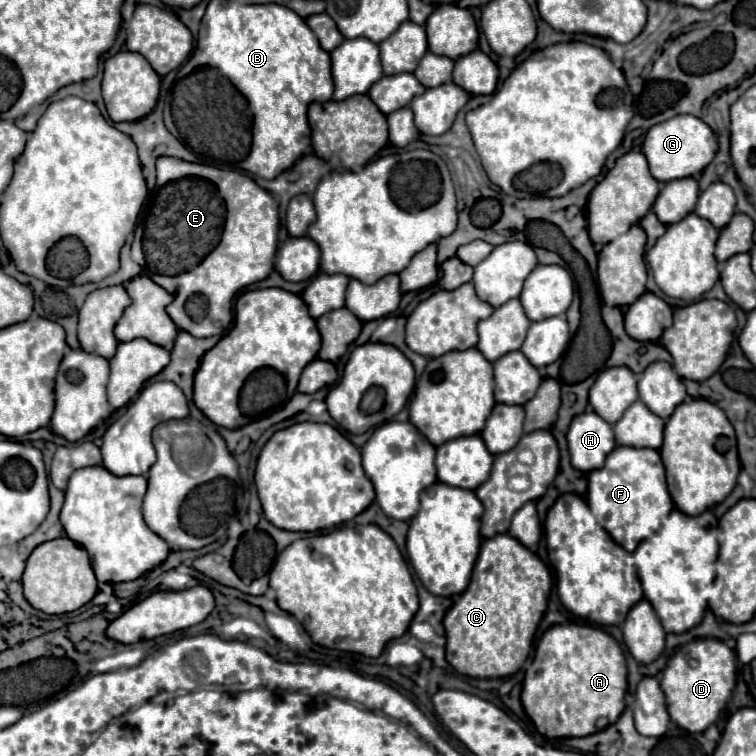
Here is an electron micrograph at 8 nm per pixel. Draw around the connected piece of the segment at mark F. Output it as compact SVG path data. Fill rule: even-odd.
M616 447L606 457L602 469L590 471L586 503L600 525L626 551L634 551L640 541L652 537L652 533L662 525L662 519L676 509L666 491L664 467L658 451L636 447Z

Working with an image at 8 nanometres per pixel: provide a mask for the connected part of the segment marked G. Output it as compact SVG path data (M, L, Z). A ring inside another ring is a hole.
M676 115L674 119L654 125L646 133L646 139L642 143L642 153L648 159L650 173L656 181L662 181L662 183L698 175L714 159L716 151L718 151L716 135L702 119L694 115Z

